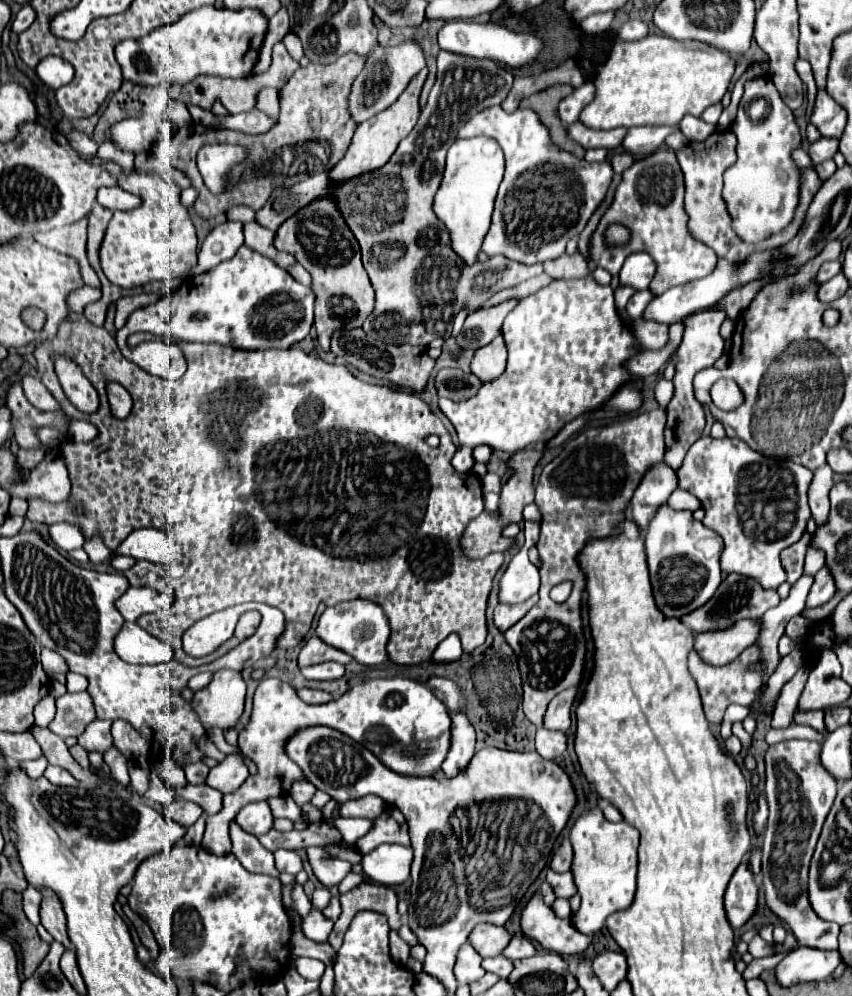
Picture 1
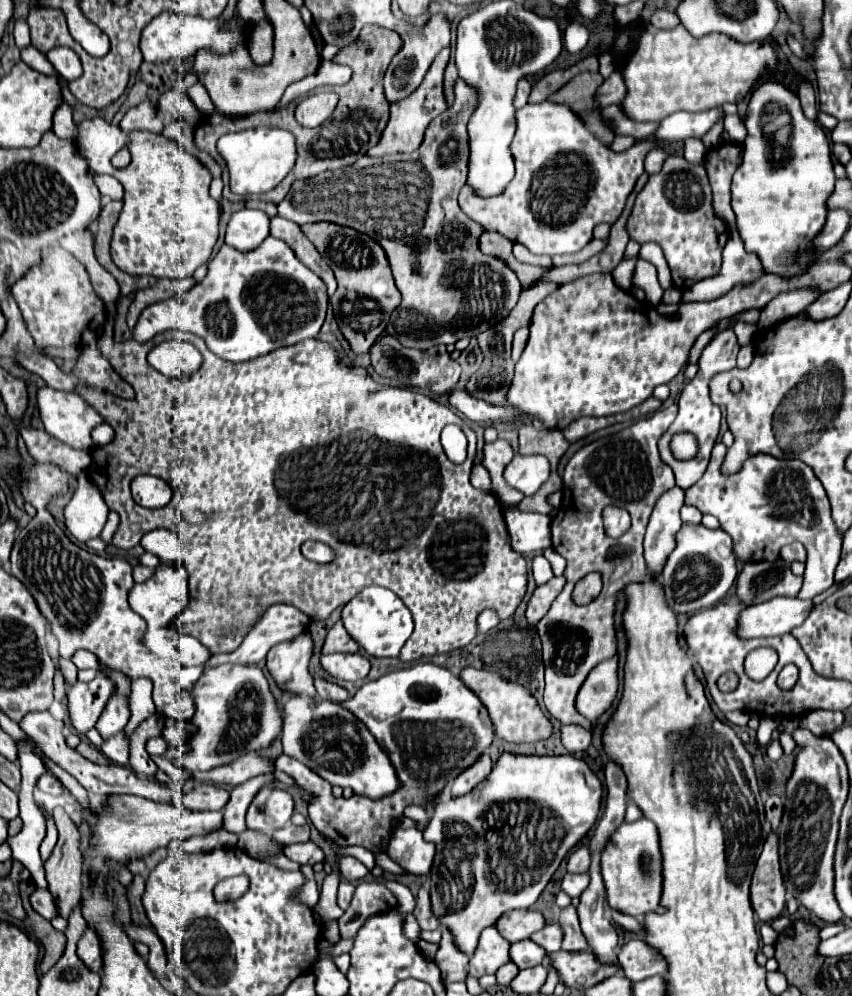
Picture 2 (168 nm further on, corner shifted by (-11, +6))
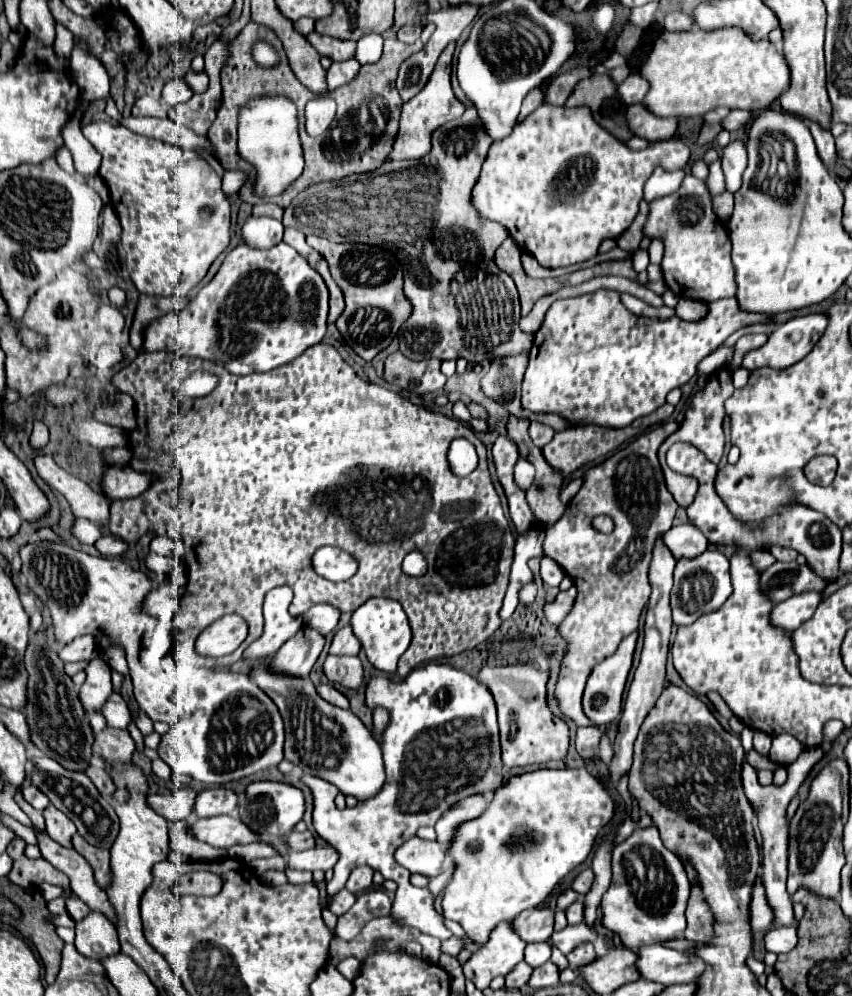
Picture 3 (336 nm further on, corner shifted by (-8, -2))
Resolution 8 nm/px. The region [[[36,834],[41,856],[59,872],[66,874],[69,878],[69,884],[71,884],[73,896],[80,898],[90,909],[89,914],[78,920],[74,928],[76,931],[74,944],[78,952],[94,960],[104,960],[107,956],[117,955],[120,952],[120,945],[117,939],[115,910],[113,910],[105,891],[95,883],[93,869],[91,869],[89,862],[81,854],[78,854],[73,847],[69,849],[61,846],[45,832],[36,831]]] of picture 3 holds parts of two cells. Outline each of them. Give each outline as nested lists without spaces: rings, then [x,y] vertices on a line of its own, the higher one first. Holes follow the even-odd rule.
[[[36,831],[41,856],[55,869],[69,878],[72,894],[87,904],[90,910],[102,912],[116,924],[115,910],[111,906],[107,894],[95,883],[93,869],[81,854],[73,847],[65,848],[51,839],[45,832]]]
[[[90,910],[75,926],[74,944],[78,952],[94,960],[104,960],[120,952],[116,925],[102,912]]]

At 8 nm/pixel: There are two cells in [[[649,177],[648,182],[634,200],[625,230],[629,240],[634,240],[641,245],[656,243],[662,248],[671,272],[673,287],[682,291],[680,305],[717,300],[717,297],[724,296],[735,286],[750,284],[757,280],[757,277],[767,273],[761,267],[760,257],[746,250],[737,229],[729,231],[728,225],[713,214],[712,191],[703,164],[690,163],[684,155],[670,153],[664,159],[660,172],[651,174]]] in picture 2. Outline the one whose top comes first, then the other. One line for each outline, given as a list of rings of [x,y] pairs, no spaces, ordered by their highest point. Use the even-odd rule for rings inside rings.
[[[670,153],[660,172],[649,177],[634,200],[625,230],[629,240],[641,245],[656,243],[662,248],[673,287],[683,291],[698,280],[716,275],[730,231],[728,225],[713,214],[712,191],[703,164],[690,163],[684,155]]]
[[[734,229],[723,248],[719,271],[683,290],[679,304],[717,300],[735,286],[750,284],[766,273],[760,257],[746,250],[744,241]]]

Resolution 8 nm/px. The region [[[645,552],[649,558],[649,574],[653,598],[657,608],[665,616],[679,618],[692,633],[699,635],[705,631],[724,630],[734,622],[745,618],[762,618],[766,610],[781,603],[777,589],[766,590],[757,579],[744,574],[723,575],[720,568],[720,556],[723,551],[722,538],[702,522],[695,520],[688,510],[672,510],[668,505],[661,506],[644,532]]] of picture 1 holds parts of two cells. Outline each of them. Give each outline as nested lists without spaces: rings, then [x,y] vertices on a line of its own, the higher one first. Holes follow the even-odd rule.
[[[663,505],[652,518],[644,536],[653,598],[665,616],[685,617],[715,595],[724,576],[720,568],[723,543],[719,534],[695,520],[692,512],[672,510]]]
[[[731,573],[723,576],[721,585],[717,588],[715,595],[700,609],[680,618],[692,633],[699,635],[705,631],[724,630],[730,628],[734,622],[745,618],[762,618],[766,610],[772,609],[781,603],[777,589],[766,590],[757,579],[749,578],[744,574]]]

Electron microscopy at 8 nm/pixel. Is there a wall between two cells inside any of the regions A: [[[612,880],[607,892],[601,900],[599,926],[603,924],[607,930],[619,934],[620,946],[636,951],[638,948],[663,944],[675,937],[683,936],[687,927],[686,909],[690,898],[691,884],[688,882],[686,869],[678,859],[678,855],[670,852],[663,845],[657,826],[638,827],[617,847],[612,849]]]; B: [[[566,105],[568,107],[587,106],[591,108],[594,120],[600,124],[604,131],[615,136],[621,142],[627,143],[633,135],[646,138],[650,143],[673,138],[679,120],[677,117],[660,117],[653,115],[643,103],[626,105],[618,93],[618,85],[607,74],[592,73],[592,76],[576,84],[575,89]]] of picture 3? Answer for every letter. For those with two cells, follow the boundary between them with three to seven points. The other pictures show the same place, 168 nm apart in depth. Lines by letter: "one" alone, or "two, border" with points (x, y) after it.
A: one
B: two, border (627, 106), (625, 108), (625, 119), (628, 128), (634, 134)

